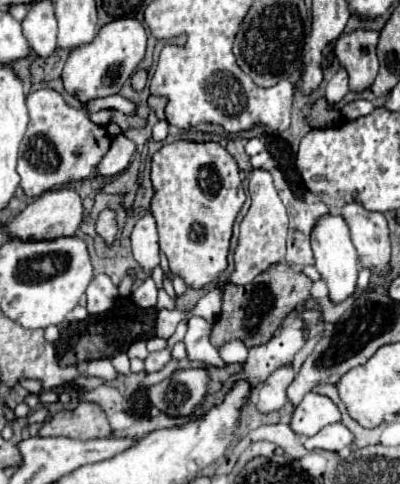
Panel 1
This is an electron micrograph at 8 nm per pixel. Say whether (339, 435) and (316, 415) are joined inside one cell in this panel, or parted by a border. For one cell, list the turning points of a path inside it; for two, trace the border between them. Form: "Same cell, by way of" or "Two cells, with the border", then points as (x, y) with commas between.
Two cells, with the border (303, 438), (313, 437), (315, 436), (315, 434), (318, 434), (325, 426), (341, 421)

